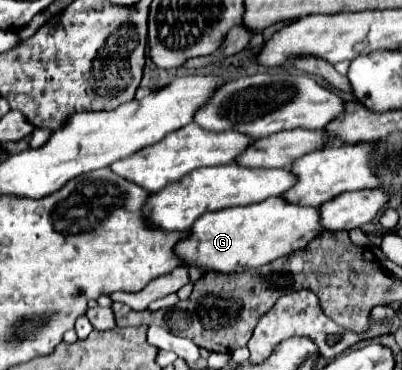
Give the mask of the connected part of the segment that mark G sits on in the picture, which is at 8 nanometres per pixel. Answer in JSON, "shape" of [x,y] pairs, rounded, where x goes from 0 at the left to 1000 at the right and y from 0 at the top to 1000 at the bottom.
{"shape":[[[672,532],[652,549],[612,559],[572,559],[557,570],[532,570],[502,581],[473,619],[473,641],[438,662],[438,684],[468,716],[498,716],[512,732],[612,732],[627,722],[652,722],[692,695],[721,689],[756,673],[781,641],[801,635],[791,559],[751,559],[716,549],[701,532]]]}

